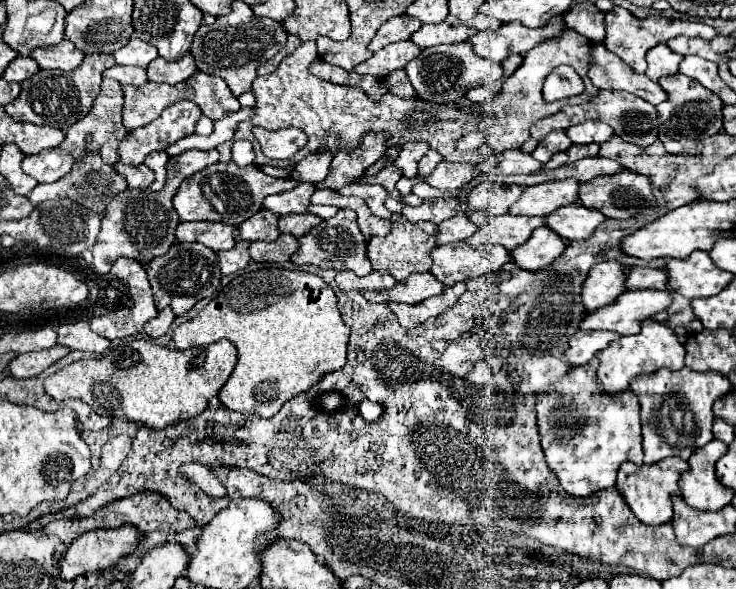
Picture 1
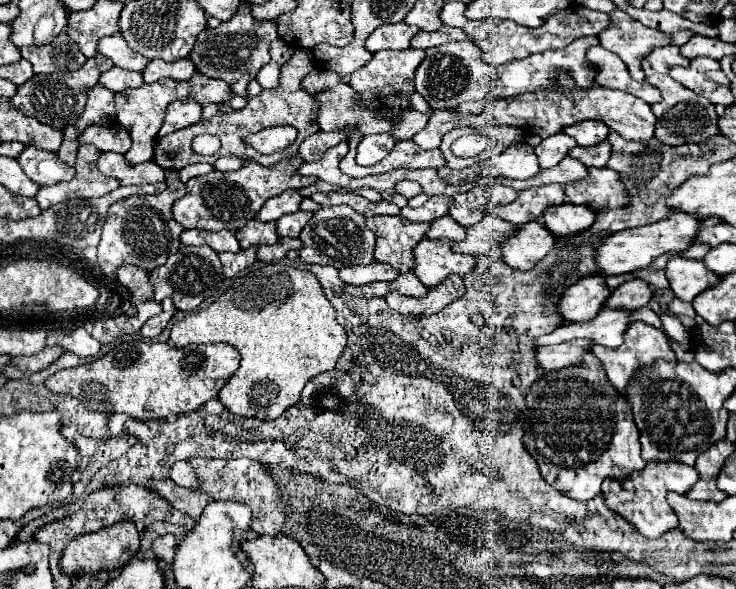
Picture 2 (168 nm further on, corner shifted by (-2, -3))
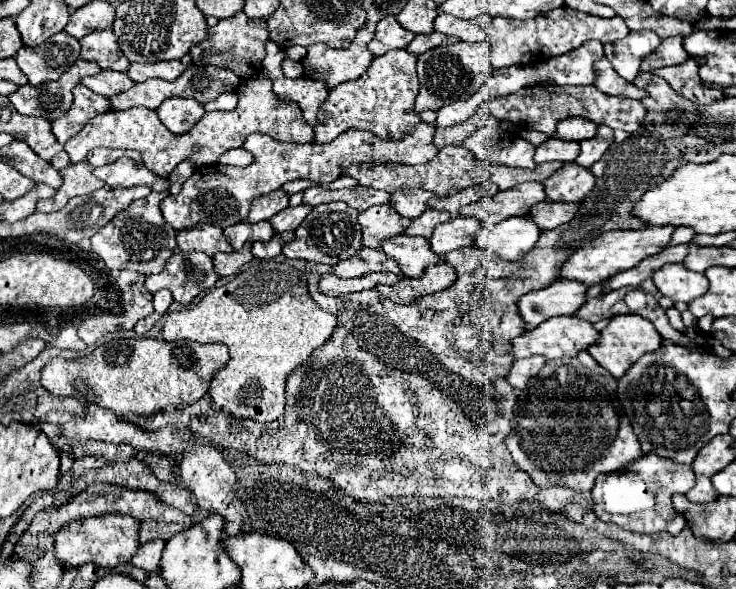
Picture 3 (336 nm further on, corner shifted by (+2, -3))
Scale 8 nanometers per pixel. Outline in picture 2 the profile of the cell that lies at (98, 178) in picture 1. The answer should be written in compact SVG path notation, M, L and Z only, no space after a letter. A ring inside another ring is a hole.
M80 145L76 157L76 175L72 181L64 181L52 187L40 187L36 193L36 201L40 209L48 209L60 201L68 199L92 199L108 195L112 189L120 187L120 183L112 177L102 175L96 169L96 161L100 157L100 149L92 145Z

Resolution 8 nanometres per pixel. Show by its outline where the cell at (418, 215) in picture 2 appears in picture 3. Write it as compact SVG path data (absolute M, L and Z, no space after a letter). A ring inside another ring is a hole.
M412 189L412 191L394 191L390 195L390 203L396 207L396 211L408 219L414 219L416 215L422 215L428 209L428 197L432 197L430 191Z

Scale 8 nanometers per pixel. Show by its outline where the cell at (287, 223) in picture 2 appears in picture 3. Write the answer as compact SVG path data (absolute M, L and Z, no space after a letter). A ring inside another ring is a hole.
M300 205L300 207L286 207L284 211L280 211L278 215L274 215L270 219L270 225L274 227L276 233L284 233L284 231L294 231L304 217L312 211L312 207L308 205Z

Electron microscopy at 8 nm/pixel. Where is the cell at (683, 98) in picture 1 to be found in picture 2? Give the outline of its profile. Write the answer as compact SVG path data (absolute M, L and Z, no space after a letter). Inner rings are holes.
M650 75L650 77L646 77L646 81L654 87L658 87L662 93L662 101L652 105L652 111L658 119L656 137L662 143L666 143L670 147L678 147L678 145L686 145L686 143L702 143L708 137L718 133L718 115L716 115L714 105L708 99L686 89L684 85L674 81L670 75Z

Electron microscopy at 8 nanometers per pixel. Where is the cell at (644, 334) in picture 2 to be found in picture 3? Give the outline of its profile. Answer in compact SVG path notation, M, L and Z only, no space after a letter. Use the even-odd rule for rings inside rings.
M628 313L628 315L616 315L610 319L610 323L600 331L600 337L596 343L592 343L588 347L588 353L606 369L610 371L616 379L620 379L620 375L624 375L624 371L636 363L636 359L640 359L640 355L644 353L652 353L656 351L656 347L660 347L660 333L652 327L652 323L648 323L648 319L636 315L636 313Z

